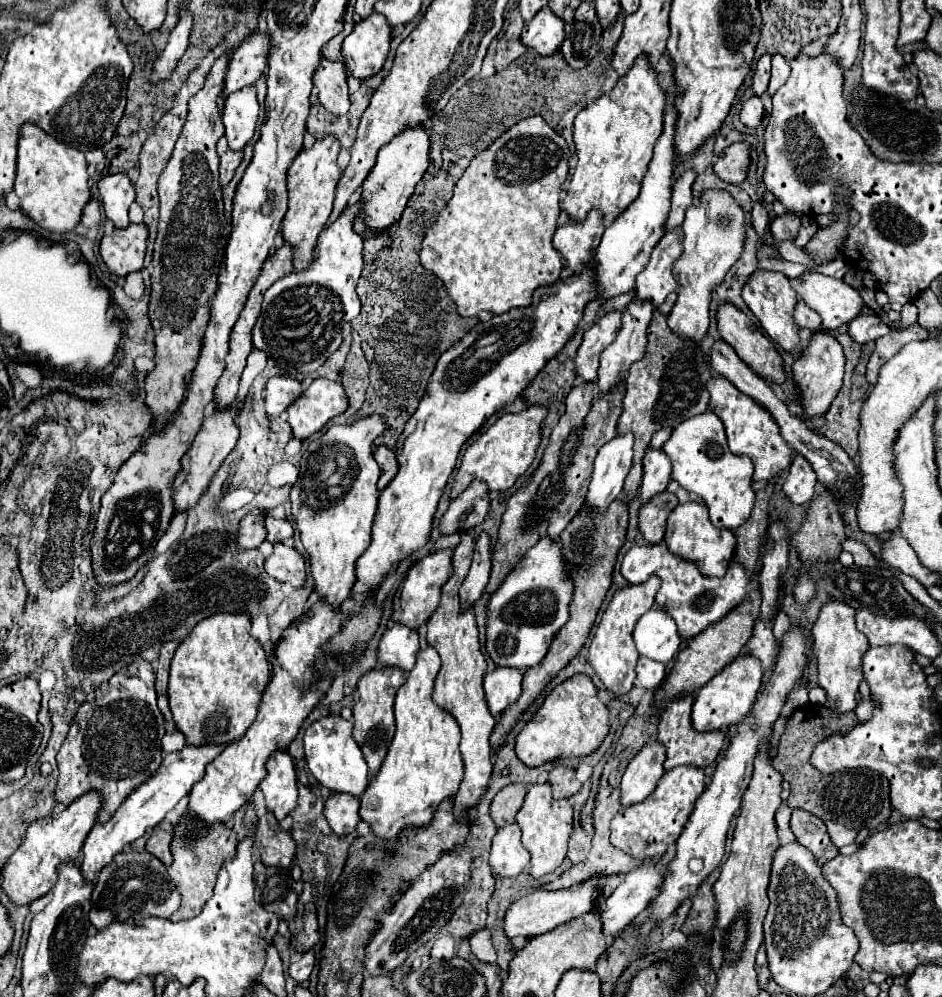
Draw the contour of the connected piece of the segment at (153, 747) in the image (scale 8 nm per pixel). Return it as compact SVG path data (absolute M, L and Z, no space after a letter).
M181 640L167 642L159 654L159 668L153 672L147 660L135 660L127 668L121 668L111 680L97 688L93 700L87 700L75 714L71 730L57 754L59 762L59 782L55 790L55 798L61 804L71 804L81 794L89 790L97 790L103 794L103 808L99 812L97 822L107 822L111 814L123 804L125 796L143 784L151 774L157 772L163 762L161 738L165 736L165 718L167 732L175 730L173 716L169 710L167 698L159 698L157 694L167 694L169 680L169 664Z

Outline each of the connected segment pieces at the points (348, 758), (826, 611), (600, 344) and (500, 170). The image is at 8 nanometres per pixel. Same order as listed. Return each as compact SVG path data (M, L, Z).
M331 714L331 716L319 718L305 730L305 738L303 738L305 760L321 786L327 786L333 792L347 792L353 796L361 796L369 782L367 780L369 770L363 760L361 748L351 736L351 730L353 730L353 724L349 720L343 720L341 716Z
M827 600L821 606L817 622L811 628L813 652L819 662L819 686L827 692L825 706L833 712L855 710L855 692L863 680L863 652L867 652L867 638L855 628L855 610L849 604L839 604L839 600Z
M609 312L603 318L597 320L593 328L589 328L583 334L583 342L577 350L577 376L583 380L597 380L597 366L599 366L599 354L615 342L615 336L621 328L621 312Z
M529 116L503 132L503 136L471 160L455 184L455 194L447 208L439 212L433 228L427 230L421 250L423 268L445 282L461 316L477 316L483 310L503 314L511 308L527 306L537 286L559 280L563 262L551 244L551 236L555 234L561 212L559 200L569 176L569 158L571 150L561 132L551 128L541 116Z

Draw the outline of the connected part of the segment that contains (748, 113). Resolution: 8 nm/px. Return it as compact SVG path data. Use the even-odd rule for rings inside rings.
M753 96L749 98L747 102L743 102L743 108L741 108L741 122L747 126L747 128L759 128L761 122L765 118L765 108L763 108L763 100L759 96Z

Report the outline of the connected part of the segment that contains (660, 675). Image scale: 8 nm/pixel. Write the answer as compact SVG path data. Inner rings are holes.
M639 658L637 662L637 680L643 688L659 688L661 682L665 680L665 664L649 660L649 658Z

